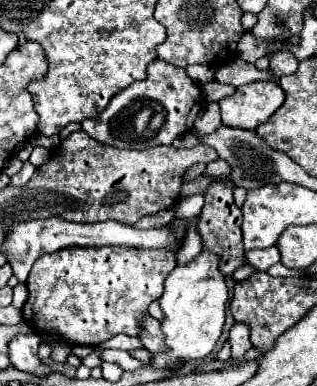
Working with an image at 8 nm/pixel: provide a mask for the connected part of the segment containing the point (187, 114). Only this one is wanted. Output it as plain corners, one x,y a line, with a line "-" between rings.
155,59
149,63
147,77
143,81
135,81
119,91
119,95
115,95
115,99
111,99
111,103
95,119
87,119
87,123
81,125
83,131
99,143
117,149
149,149
157,145
171,145
177,137
191,131
203,105
203,91
183,67

